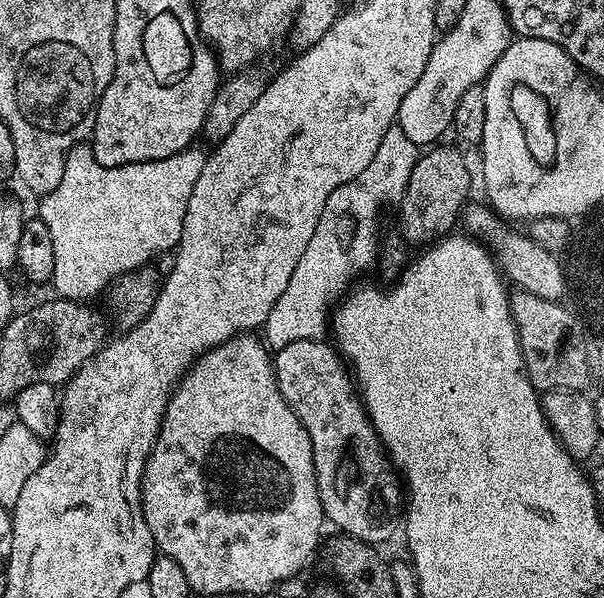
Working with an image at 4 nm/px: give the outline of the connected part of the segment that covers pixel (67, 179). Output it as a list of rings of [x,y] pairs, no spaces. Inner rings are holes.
[[[76,146],[67,156],[65,174],[57,190],[47,193],[38,201],[38,219],[49,226],[53,238],[53,274],[50,283],[64,300],[86,301],[87,296],[102,293],[112,282],[124,276],[126,272],[137,272],[150,265],[154,256],[162,252],[170,253],[181,238],[181,226],[185,222],[185,206],[189,206],[189,194],[201,178],[207,156],[192,146],[169,158],[150,160],[144,164],[126,164],[116,168],[106,168],[95,160],[90,147]]]

